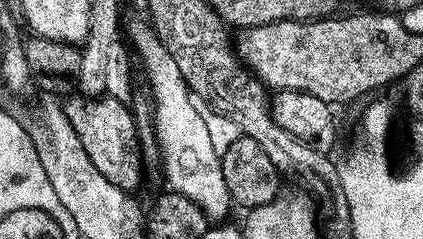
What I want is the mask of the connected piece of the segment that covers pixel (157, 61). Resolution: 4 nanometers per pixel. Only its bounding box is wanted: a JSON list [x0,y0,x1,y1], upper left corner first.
[127,19,231,221]

